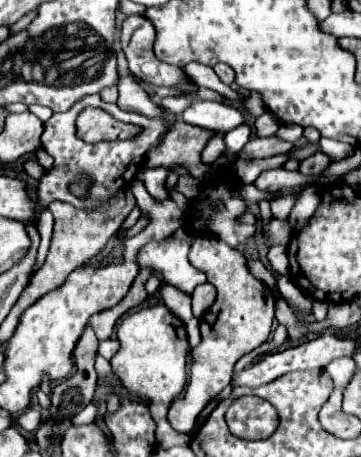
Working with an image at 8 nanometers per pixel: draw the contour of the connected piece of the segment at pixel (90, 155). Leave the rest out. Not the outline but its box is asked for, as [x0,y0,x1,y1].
[37,95,177,211]

